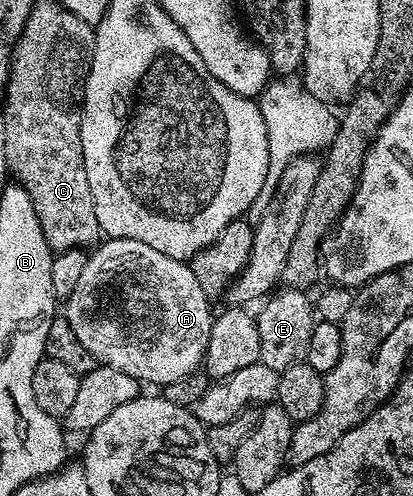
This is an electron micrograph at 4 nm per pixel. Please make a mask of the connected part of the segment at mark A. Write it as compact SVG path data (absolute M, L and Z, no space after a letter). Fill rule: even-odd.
M113 237L96 244L73 295L65 298L65 305L69 327L73 327L73 335L81 339L85 351L92 353L98 364L125 371L125 375L133 375L140 383L148 381L162 387L192 376L203 364L213 320L212 302L201 291L201 283L197 283L188 262L161 255L161 251L137 243L137 239Z

